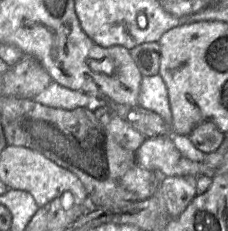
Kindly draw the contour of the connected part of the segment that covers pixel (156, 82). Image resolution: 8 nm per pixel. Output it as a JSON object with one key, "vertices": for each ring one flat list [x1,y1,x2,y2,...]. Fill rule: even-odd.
{"vertices":[[160,75,142,77,138,105,158,114,172,127,168,90]]}

